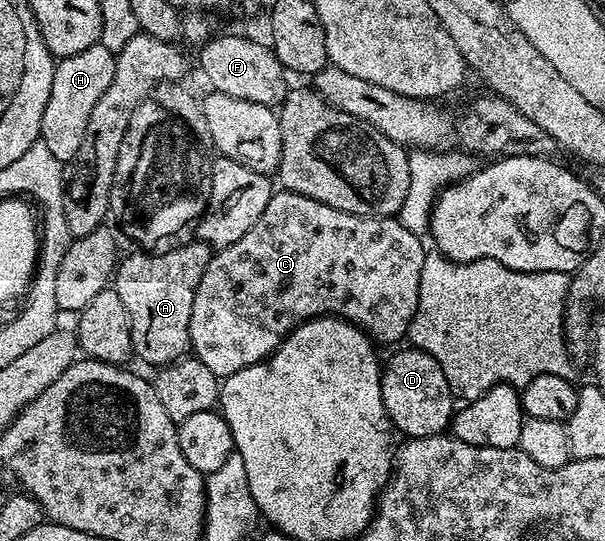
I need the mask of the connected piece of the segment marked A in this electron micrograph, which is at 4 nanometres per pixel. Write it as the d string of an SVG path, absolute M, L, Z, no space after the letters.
M198 238L192 240L192 244L168 252L135 250L139 252L124 255L115 269L113 286L121 294L125 310L129 310L131 351L147 364L173 364L191 352L189 318L193 314L193 298L197 286L201 286L201 274L213 255L211 245Z

